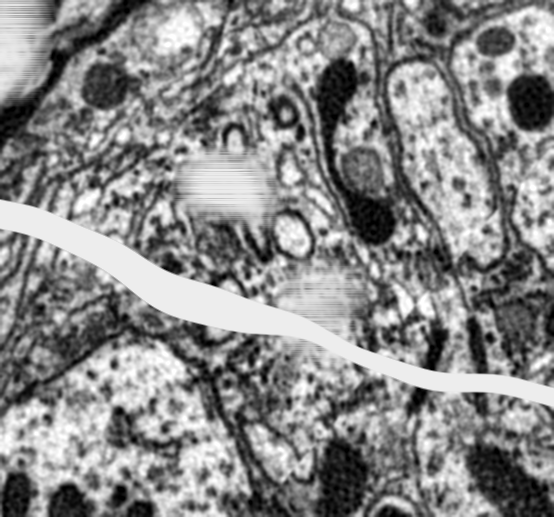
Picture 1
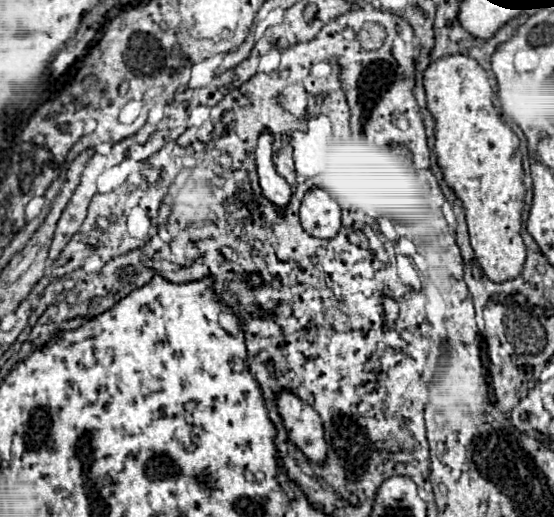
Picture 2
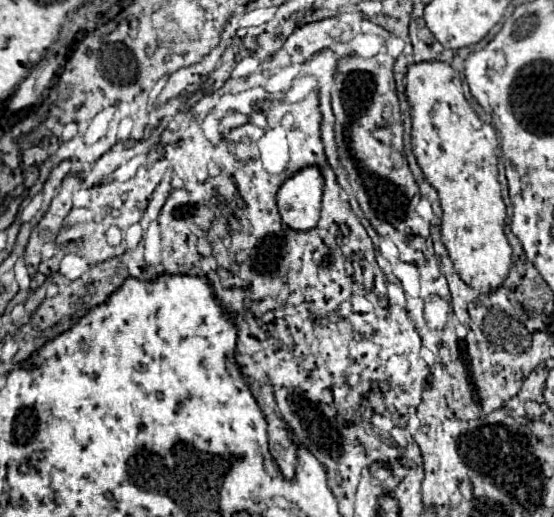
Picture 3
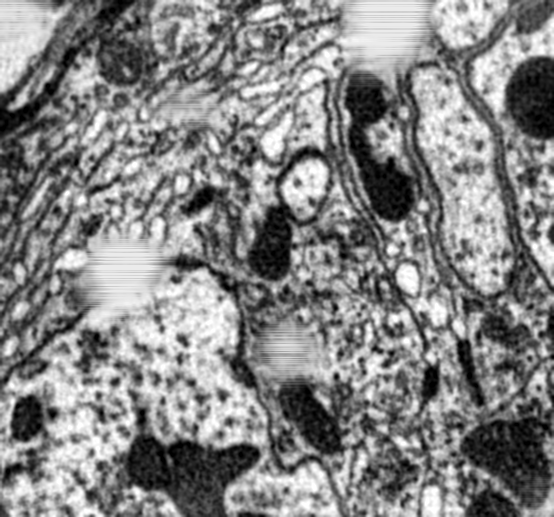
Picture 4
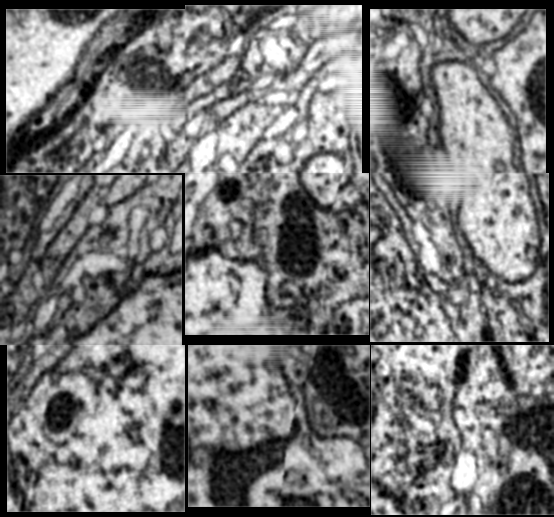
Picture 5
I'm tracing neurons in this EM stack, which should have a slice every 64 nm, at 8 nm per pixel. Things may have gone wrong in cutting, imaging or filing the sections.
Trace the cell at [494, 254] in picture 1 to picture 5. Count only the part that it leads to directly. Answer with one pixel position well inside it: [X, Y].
[500, 223]

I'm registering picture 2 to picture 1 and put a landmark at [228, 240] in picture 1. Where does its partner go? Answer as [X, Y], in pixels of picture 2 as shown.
[252, 229]

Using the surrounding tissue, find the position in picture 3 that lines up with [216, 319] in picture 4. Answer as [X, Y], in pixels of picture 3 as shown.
[216, 319]

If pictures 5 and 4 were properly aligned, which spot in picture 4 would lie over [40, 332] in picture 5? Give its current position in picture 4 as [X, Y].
[19, 322]

